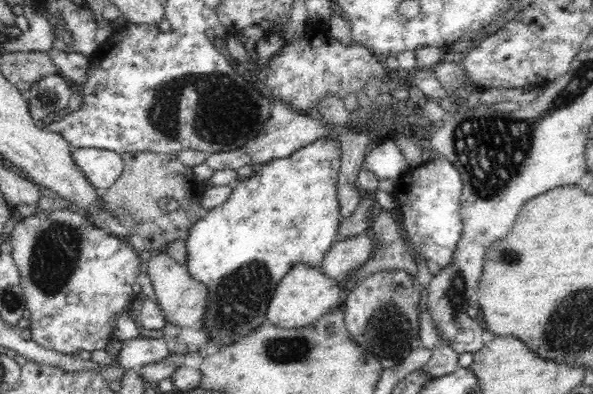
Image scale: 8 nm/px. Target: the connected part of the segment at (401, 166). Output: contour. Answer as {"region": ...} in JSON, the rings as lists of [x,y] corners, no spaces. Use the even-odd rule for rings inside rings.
{"region":[[[384,139],[382,144],[369,150],[359,170],[375,174],[379,180],[391,178],[399,181],[410,170],[410,166],[396,143],[392,139]]]}

